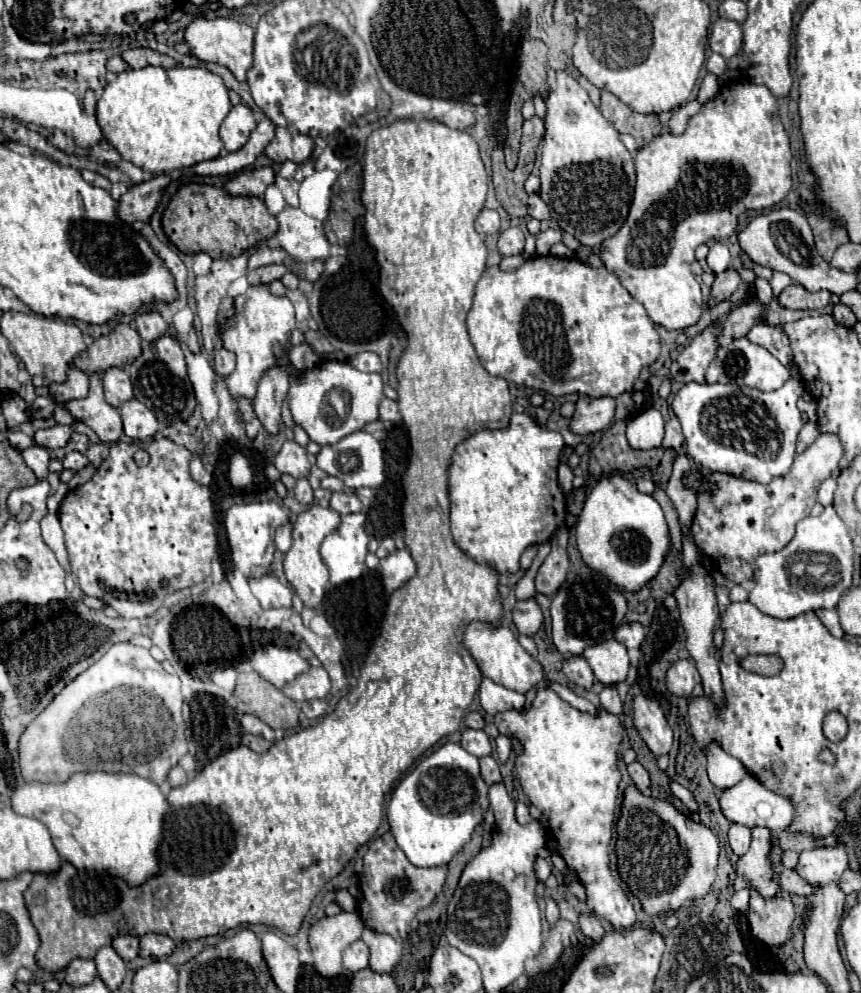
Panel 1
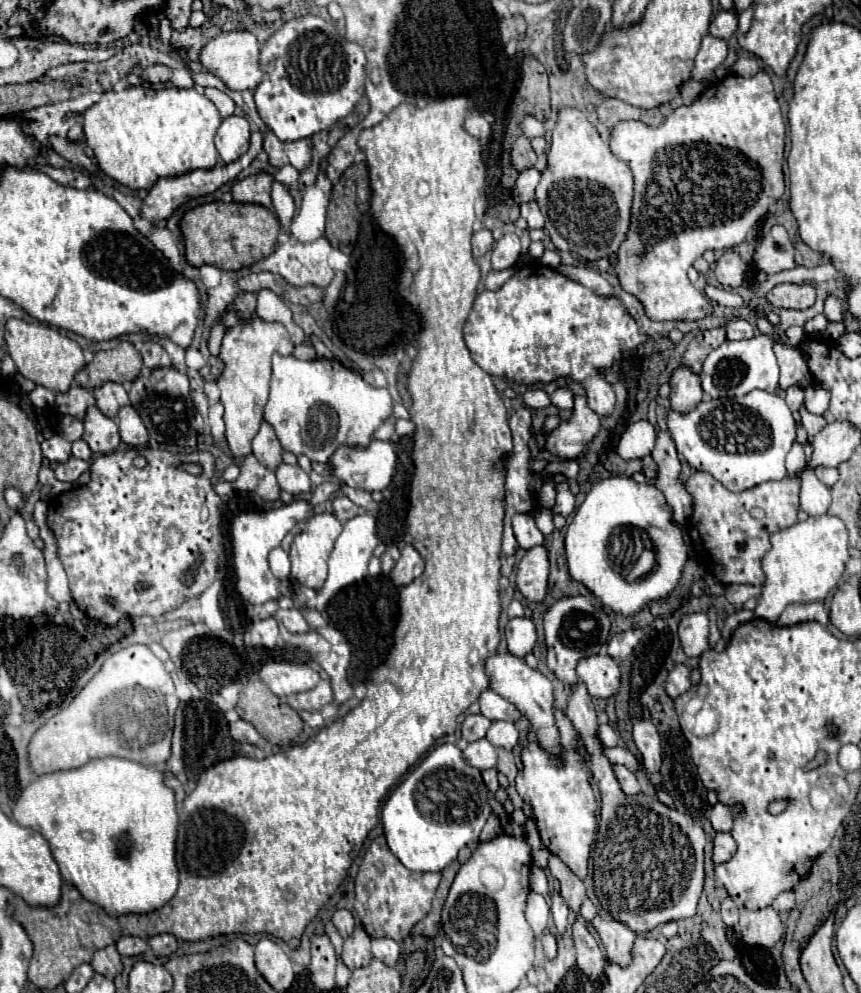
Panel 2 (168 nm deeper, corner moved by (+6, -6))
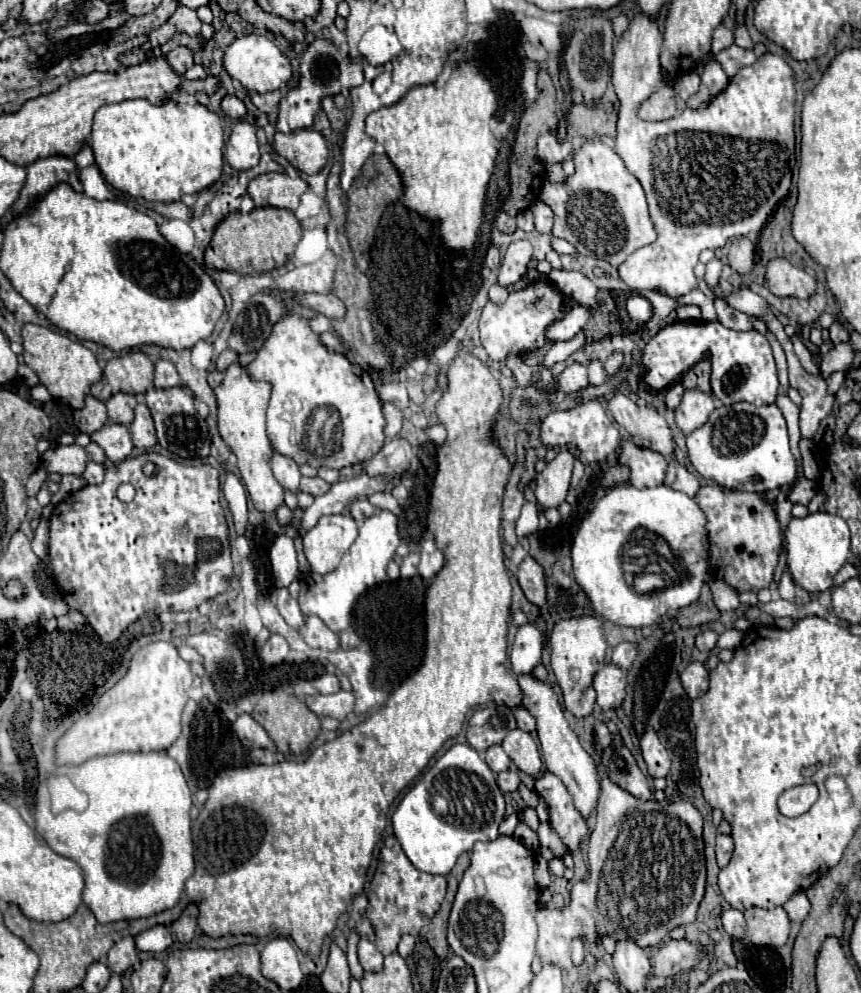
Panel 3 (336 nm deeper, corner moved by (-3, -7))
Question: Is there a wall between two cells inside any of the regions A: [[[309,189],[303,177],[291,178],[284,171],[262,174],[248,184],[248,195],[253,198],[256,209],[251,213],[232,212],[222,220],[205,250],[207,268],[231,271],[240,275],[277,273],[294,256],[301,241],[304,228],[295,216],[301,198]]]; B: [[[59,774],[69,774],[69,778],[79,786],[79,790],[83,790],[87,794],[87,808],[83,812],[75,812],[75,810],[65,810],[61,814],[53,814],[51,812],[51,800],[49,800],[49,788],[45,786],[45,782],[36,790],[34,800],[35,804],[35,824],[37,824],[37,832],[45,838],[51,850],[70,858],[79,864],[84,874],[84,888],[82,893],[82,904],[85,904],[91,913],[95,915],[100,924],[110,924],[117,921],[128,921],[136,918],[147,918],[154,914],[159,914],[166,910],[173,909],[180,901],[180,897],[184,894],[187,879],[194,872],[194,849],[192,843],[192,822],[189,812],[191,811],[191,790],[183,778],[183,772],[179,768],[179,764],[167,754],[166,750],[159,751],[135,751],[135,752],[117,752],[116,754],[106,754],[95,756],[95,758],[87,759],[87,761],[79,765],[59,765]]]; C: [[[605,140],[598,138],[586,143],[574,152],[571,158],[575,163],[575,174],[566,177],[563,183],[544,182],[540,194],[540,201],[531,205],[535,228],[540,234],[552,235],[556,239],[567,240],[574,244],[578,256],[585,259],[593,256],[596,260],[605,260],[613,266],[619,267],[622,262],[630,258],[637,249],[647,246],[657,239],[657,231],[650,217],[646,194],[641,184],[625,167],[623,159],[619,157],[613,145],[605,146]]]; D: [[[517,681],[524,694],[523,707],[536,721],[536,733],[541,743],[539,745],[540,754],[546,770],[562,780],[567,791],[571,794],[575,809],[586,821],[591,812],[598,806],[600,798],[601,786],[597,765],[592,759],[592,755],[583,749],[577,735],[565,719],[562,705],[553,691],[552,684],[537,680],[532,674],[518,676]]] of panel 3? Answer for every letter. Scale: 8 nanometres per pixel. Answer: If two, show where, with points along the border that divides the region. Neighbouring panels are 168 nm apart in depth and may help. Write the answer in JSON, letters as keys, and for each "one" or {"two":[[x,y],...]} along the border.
{"A":{"two":[[256,207],[273,205],[290,209],[294,213]]},"B":"one","C":{"two":[[540,201],[553,214],[552,234]]},"D":"one"}

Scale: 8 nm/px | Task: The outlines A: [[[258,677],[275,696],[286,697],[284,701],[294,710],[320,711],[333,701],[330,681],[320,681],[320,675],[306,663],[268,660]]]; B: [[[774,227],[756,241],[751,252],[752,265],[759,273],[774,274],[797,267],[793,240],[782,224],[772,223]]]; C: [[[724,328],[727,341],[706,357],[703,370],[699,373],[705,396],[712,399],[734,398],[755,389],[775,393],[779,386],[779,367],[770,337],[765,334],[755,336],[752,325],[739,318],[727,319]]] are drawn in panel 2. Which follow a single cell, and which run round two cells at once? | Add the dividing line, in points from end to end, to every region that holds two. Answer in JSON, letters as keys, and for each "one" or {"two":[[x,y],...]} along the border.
{"A":{"two":[[319,680],[311,688],[286,697]]},"B":"one","C":{"two":[[755,336],[749,339],[727,340]]}}

